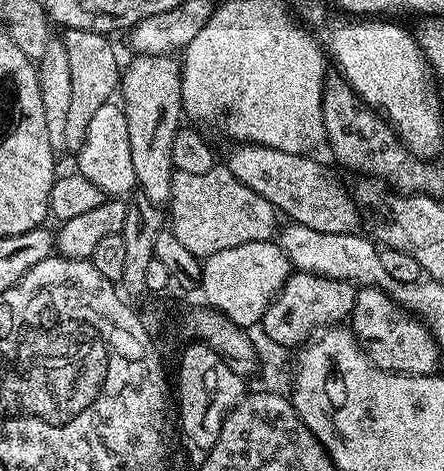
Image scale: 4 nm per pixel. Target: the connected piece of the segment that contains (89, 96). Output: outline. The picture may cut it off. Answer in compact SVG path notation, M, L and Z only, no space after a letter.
M65 29L60 36L65 54L68 57L68 67L71 71L71 100L67 109L66 127L64 129L65 149L76 152L83 145L88 125L93 115L101 106L113 99L121 81L122 68L116 58L110 38L86 30Z

